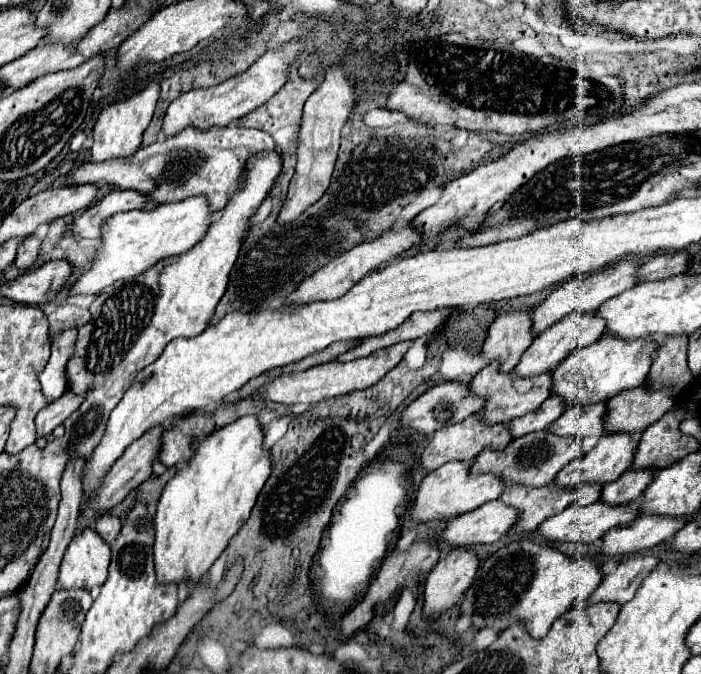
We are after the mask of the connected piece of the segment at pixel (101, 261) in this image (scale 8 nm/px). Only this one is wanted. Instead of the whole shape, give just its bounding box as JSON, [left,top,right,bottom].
[70,196,212,296]

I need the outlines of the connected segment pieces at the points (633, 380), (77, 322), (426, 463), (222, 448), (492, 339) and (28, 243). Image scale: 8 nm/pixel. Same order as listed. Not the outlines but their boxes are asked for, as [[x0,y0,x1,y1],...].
[[554,336,654,408],[48,304,90,338],[422,412,512,472],[154,416,270,584],[482,308,534,372],[16,234,40,270]]

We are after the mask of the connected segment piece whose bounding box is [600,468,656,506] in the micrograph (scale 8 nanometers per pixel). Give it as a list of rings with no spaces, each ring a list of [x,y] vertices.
[[[628,468],[626,474],[622,474],[618,480],[614,480],[602,488],[600,500],[610,504],[610,506],[636,500],[646,490],[646,486],[650,484],[654,472],[656,472],[654,468],[646,468],[646,470]]]

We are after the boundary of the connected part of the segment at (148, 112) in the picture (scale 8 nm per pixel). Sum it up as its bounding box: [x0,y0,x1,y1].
[92,82,160,162]

